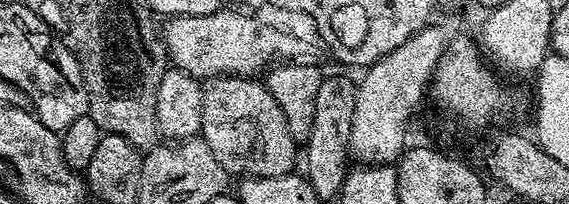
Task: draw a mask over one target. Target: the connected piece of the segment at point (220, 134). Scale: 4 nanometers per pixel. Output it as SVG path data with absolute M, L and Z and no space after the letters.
M220 75L203 88L202 139L213 149L228 176L281 177L296 170L297 144L285 125L281 105L269 93L266 82L255 77Z

